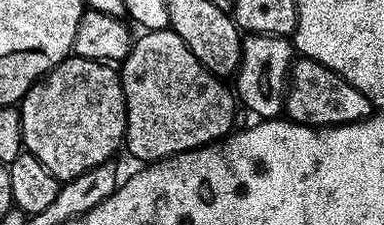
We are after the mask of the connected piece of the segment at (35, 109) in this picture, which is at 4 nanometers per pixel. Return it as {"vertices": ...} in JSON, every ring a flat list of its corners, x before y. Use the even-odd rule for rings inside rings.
{"vertices":[[76,55,66,57,51,72,45,74,41,80,36,81,27,90,25,96,19,102,19,112,21,115,21,140,24,152,35,155,35,159,39,159,39,163,43,163,43,167,47,167,47,171,51,171,51,175,55,175,57,180,62,183,75,179,75,175,83,175,83,171,91,171,91,167,99,167,106,164,112,158,109,156,117,148,119,150,122,148,125,139,125,96,121,90,121,78,118,70,112,64,103,61,92,61,91,59,83,59]]}

